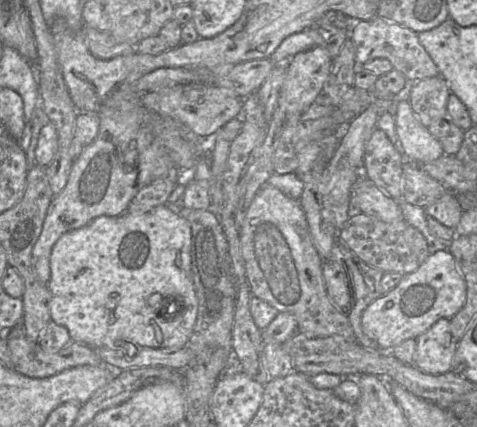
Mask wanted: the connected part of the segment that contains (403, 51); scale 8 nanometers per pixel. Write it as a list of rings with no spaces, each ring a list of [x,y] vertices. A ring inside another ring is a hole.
[[[379,16],[367,21],[355,22],[350,28],[350,36],[355,46],[355,62],[360,67],[366,62],[387,59],[393,70],[401,72],[410,82],[439,76],[439,70],[418,39],[418,34],[409,28],[389,22]]]

